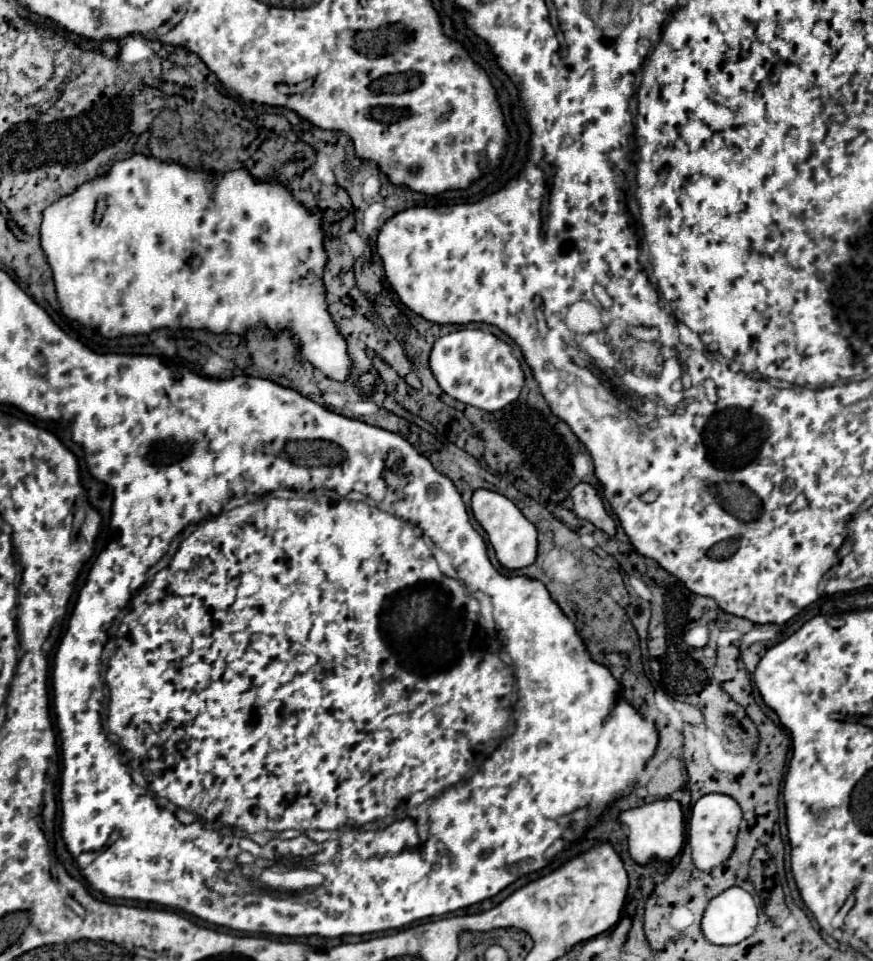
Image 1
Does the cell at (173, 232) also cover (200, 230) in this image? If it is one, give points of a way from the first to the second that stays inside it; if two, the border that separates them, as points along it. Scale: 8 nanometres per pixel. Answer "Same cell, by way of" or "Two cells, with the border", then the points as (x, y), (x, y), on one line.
Same cell, by way of (185, 227)

